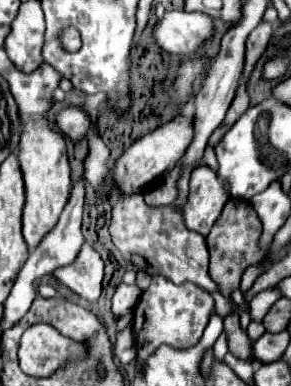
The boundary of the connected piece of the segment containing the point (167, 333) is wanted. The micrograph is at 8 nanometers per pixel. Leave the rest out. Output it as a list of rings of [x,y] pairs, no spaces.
[[[153,276],[147,290],[143,290],[135,310],[133,310],[133,334],[137,340],[137,364],[141,366],[151,352],[157,350],[157,346],[167,344],[173,348],[191,348],[195,346],[203,330],[207,326],[207,320],[215,308],[213,296],[199,288],[197,284],[183,282],[173,284],[165,276]]]

